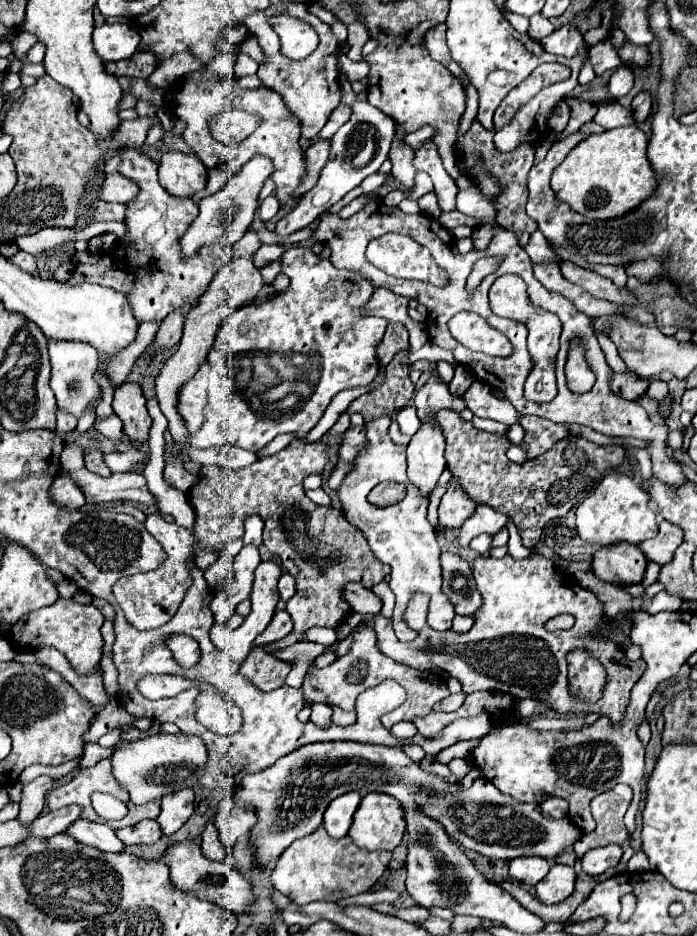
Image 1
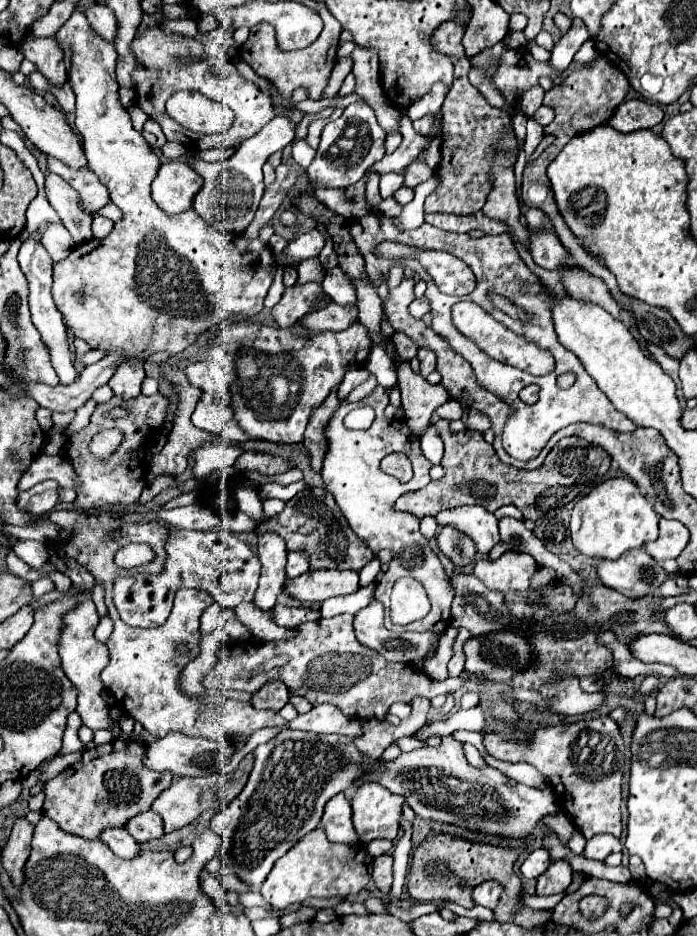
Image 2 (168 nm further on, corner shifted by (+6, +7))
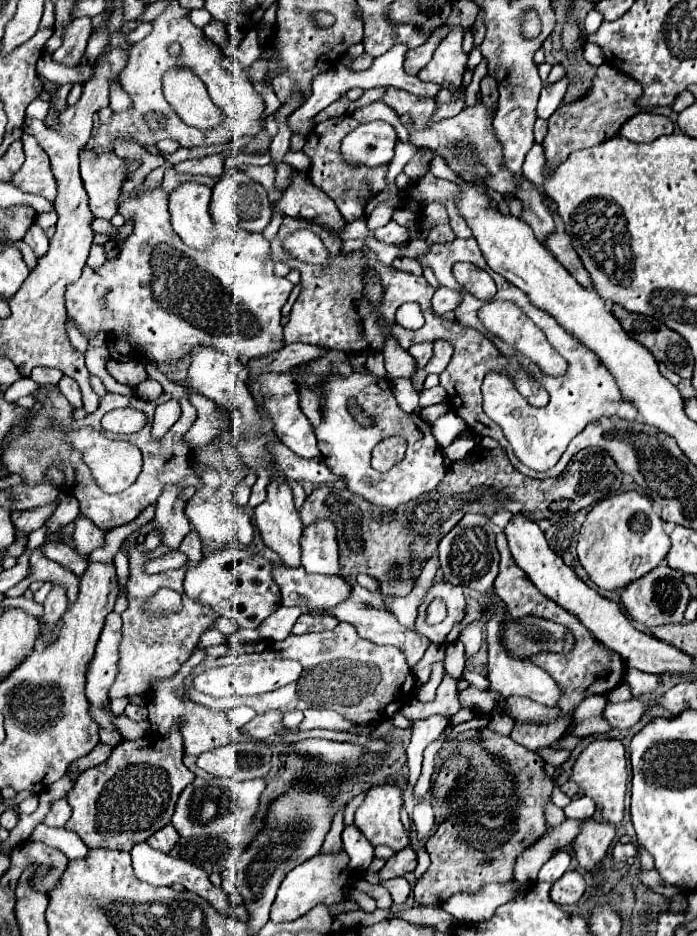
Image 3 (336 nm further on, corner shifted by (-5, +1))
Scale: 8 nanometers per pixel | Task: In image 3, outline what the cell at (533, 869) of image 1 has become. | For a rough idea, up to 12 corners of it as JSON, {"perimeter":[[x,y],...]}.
{"perimeter":[[554,852],[540,868],[540,882],[556,882],[568,870],[570,856]]}

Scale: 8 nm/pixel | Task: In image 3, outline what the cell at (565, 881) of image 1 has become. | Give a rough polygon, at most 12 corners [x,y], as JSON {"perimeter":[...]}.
{"perimeter":[[570,870],[552,884],[550,900],[570,906],[582,898],[586,882]]}

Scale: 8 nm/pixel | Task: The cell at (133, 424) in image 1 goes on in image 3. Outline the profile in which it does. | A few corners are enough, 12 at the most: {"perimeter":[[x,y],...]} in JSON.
{"perimeter":[[106,360],[108,374],[136,388],[148,378],[138,360]]}

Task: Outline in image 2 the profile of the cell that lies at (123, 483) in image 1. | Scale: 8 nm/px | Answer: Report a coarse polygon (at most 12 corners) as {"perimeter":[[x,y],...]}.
{"perimeter":[[41,454],[19,480],[29,490],[43,480],[77,490],[71,463],[59,454]]}

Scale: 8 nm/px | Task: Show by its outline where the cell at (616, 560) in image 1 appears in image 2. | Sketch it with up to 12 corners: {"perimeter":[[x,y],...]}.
{"perimeter":[[643,548],[599,560],[605,586],[629,598],[659,594],[667,572]]}

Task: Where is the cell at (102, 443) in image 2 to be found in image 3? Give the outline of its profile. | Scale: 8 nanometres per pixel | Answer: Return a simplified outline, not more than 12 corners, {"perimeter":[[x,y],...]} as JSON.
{"perimeter":[[94,428],[66,434],[106,494],[126,490],[142,470],[134,444]]}

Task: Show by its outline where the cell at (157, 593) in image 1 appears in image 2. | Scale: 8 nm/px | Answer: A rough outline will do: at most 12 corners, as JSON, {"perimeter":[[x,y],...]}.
{"perimeter":[[171,526],[159,574],[121,576],[113,602],[161,626],[175,592],[251,602],[259,558],[233,532]]}

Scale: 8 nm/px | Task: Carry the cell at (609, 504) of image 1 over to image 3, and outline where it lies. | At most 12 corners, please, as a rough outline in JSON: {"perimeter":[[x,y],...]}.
{"perimeter":[[638,492],[598,502],[578,560],[602,590],[624,590],[670,550]]}

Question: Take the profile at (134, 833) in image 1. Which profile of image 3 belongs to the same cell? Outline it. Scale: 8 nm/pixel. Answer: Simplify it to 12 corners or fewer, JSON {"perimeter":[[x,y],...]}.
{"perimeter":[[172,824],[152,834],[146,842],[170,852],[178,842],[178,832]]}

